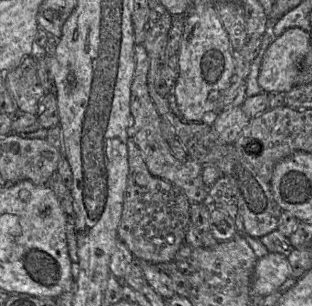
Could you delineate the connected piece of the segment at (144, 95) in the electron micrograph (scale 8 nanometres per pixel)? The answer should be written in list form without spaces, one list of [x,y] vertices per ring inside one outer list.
[[[135,45],[135,73],[131,86],[130,111],[132,123],[128,128],[128,137],[134,141],[142,153],[142,157],[149,172],[158,178],[166,180],[179,188],[191,204],[207,204],[208,191],[202,180],[204,166],[188,157],[186,161],[179,161],[171,152],[170,145],[161,133],[161,116],[159,115],[149,94],[147,75],[149,71],[149,57],[143,45]]]

